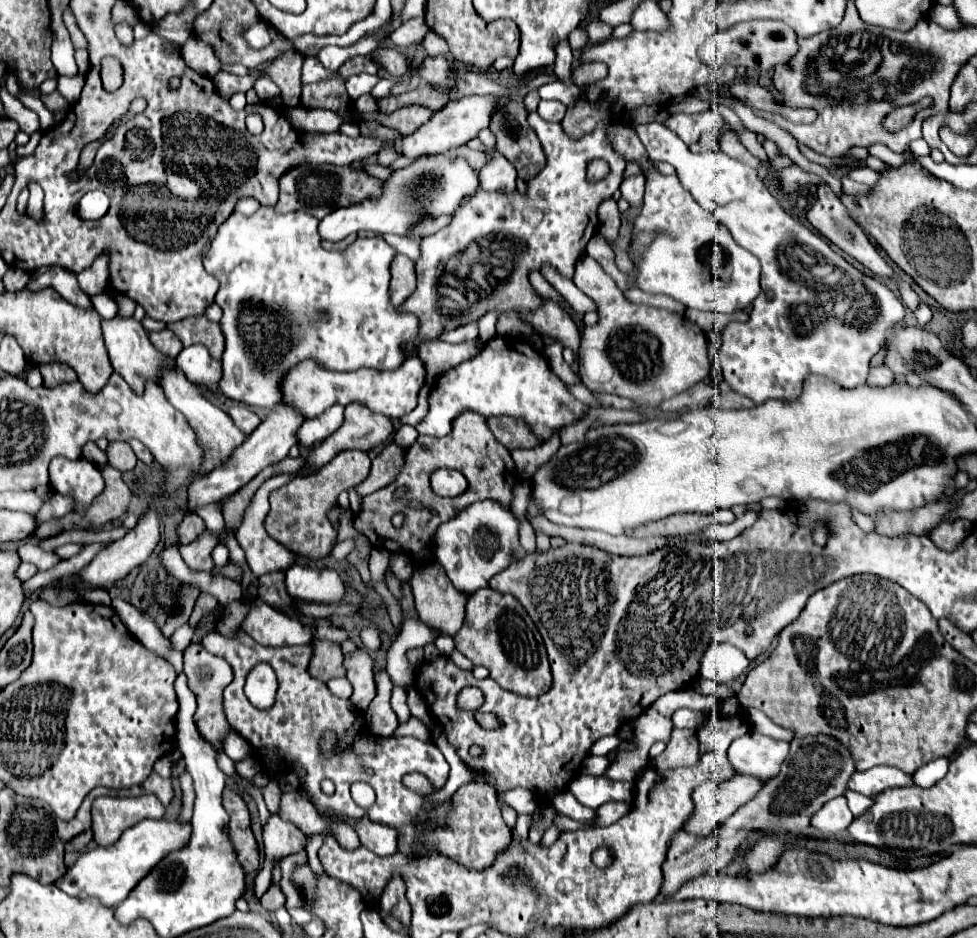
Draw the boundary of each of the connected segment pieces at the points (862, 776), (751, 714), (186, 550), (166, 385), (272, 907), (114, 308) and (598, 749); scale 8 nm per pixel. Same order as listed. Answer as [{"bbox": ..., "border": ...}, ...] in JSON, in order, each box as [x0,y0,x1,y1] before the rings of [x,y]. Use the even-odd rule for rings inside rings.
[{"bbox":[848,766,914,798],"border":[[[876,766],[864,772],[854,772],[848,782],[850,790],[856,790],[870,798],[886,788],[900,788],[900,786],[914,786],[912,776],[902,774],[902,770],[892,766]]]},{"bbox":[746,708,792,742],"border":[[[746,708],[746,714],[748,714],[748,718],[750,718],[756,732],[762,732],[762,734],[768,734],[768,736],[774,736],[774,738],[782,738],[786,742],[792,740],[792,734],[788,730],[782,730],[780,726],[776,726],[768,716],[764,716],[762,710]]]},{"bbox":[180,532,218,572],"border":[[[204,532],[202,536],[196,538],[196,542],[180,546],[180,554],[182,554],[182,558],[184,558],[184,562],[188,564],[190,570],[210,572],[214,568],[210,552],[216,544],[218,544],[218,538],[212,536],[210,532]]]},{"bbox":[160,370,244,474],"border":[[[182,370],[166,372],[166,374],[162,376],[160,386],[164,388],[168,402],[170,402],[172,406],[176,406],[176,408],[188,418],[190,426],[196,430],[196,434],[198,434],[198,438],[200,438],[200,444],[204,446],[206,458],[204,458],[204,464],[202,464],[202,474],[204,474],[204,472],[210,472],[212,468],[216,468],[224,458],[230,456],[230,452],[232,452],[238,444],[242,444],[244,434],[238,430],[238,426],[234,426],[234,422],[228,418],[228,414],[226,414],[224,410],[220,410],[218,406],[214,406],[212,402],[206,400],[204,394],[202,394],[198,388],[194,388],[194,386],[186,380],[186,376],[182,374]]]},{"bbox":[260,884,286,912],"border":[[[272,884],[272,886],[266,890],[266,894],[260,898],[260,902],[262,902],[262,906],[264,906],[268,912],[276,912],[280,906],[284,906],[286,896],[284,896],[284,892],[280,890],[278,884]]]},{"bbox":[91,292,118,319],"border":[[[102,292],[91,296],[94,309],[100,314],[102,319],[114,318],[118,312],[118,305],[114,298]]]},{"bbox":[590,735,622,756],"border":[[[617,735],[602,737],[591,747],[590,754],[606,756],[616,751],[621,743],[622,740]]]}]

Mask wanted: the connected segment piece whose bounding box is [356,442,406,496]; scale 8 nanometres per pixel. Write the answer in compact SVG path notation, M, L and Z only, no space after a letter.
M390 442L388 446L384 446L384 450L376 456L372 470L368 474L368 478L356 486L356 490L362 496L368 496L376 490L380 490L382 486L388 486L390 482L394 482L394 478L398 476L398 470L402 470L402 462L406 458L406 450L402 446L398 446L396 442Z

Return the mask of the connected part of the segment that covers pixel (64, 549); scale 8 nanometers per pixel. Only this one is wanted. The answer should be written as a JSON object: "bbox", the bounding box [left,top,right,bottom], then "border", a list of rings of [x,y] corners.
{"bbox":[54,543,81,559],"border":[[[68,543],[66,545],[56,548],[54,550],[54,553],[62,559],[67,559],[73,557],[75,554],[78,554],[81,550],[81,544]]]}

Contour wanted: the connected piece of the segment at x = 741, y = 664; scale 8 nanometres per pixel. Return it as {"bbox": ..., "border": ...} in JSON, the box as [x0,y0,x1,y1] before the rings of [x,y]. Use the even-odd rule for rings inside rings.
{"bbox":[700,642,750,684],"border":[[[714,642],[710,644],[710,648],[706,650],[700,662],[700,674],[704,678],[716,680],[718,684],[728,684],[736,680],[748,666],[750,666],[750,660],[732,644]]]}

